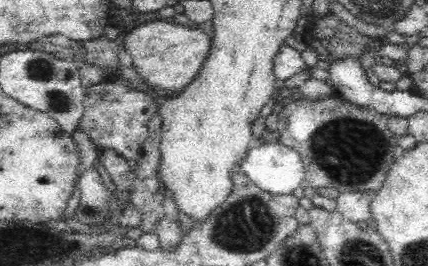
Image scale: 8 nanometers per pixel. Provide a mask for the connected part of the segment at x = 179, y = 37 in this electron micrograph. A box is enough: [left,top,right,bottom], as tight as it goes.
[124,19,212,91]

